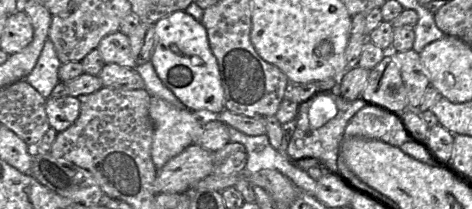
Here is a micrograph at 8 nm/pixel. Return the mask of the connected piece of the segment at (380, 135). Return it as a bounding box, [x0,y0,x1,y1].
[343,104,409,147]

